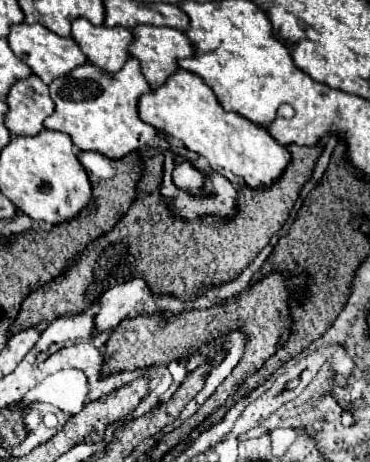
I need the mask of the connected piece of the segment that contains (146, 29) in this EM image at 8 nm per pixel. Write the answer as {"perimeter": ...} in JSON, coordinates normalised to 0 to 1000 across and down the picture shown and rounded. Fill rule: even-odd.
{"perimeter":[[[370,54],[354,63],[359,89],[349,97],[349,119],[381,136],[381,158],[408,188],[430,188],[446,171],[478,149],[478,128],[516,123],[522,97],[511,93],[505,76],[468,58],[419,58],[419,54]]]}

